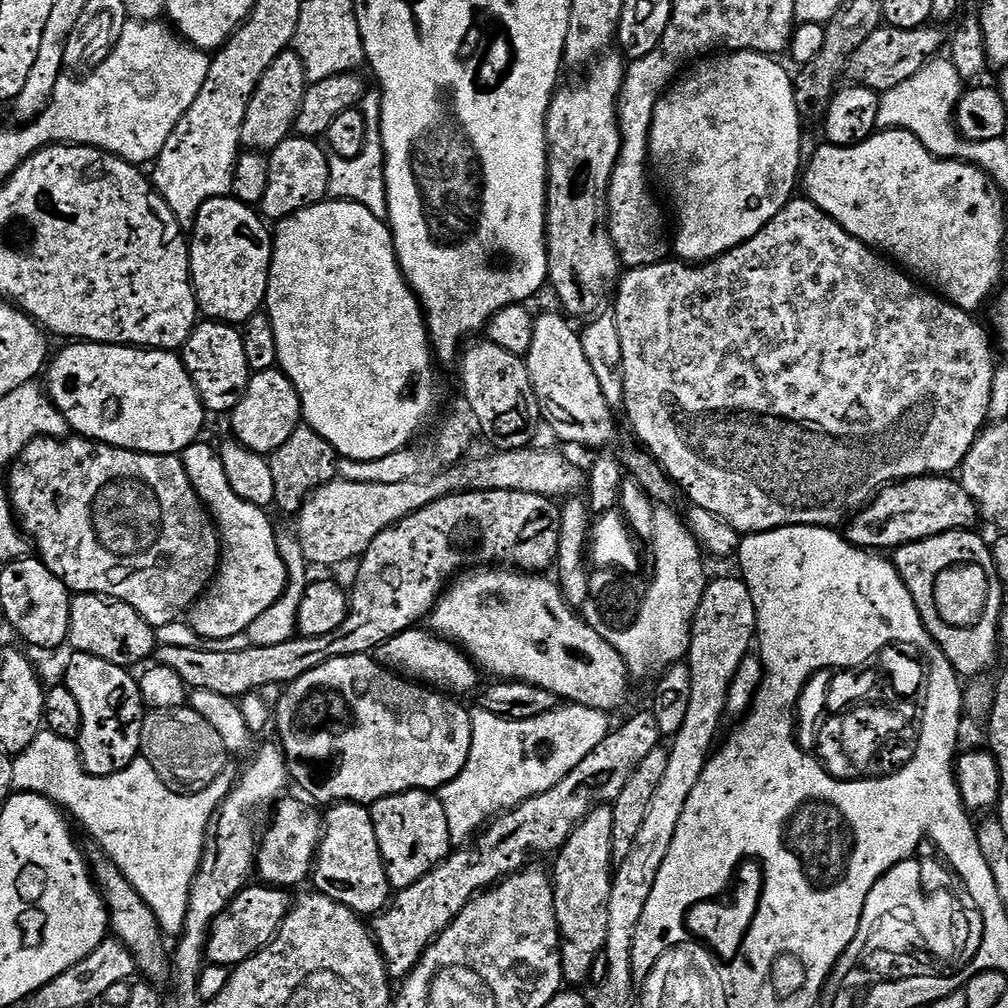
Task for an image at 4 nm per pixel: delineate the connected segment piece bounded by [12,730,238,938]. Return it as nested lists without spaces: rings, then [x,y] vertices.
[[[41,730],[31,746],[12,760],[13,789],[16,792],[37,792],[40,796],[55,800],[57,805],[63,806],[69,813],[72,811],[76,815],[75,823],[80,823],[92,834],[100,843],[97,844],[99,849],[116,863],[130,886],[138,890],[138,894],[150,906],[156,921],[160,923],[161,932],[168,938],[179,938],[184,934],[191,888],[200,872],[200,861],[210,836],[210,825],[237,780],[236,772],[234,774],[232,770],[225,770],[221,776],[214,778],[214,782],[210,782],[206,790],[195,792],[192,796],[182,796],[166,787],[162,778],[154,774],[150,762],[143,758],[136,759],[126,770],[113,776],[91,776],[84,769],[79,747],[73,741],[47,730]]]

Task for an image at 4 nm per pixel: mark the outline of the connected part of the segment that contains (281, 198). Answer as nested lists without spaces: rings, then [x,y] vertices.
[[[293,134],[273,148],[267,157],[269,177],[267,179],[265,197],[258,205],[263,219],[268,222],[279,222],[286,217],[319,204],[329,195],[328,183],[330,182],[329,153],[315,139],[308,139]]]

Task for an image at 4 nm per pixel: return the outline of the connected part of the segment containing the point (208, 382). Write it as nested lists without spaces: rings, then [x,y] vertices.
[[[200,322],[184,343],[184,365],[198,390],[200,401],[209,413],[231,414],[238,406],[238,402],[242,402],[242,398],[248,393],[250,373],[240,334],[241,329],[230,324]]]

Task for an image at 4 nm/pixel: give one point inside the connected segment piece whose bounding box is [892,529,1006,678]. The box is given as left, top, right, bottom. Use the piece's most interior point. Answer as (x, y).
(972, 649)

